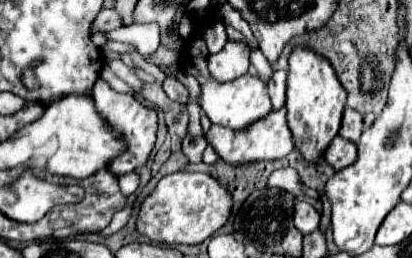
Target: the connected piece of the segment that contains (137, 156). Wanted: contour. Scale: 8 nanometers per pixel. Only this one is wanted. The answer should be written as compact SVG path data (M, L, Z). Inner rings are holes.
M102 77L96 81L94 89L92 89L92 99L96 103L96 111L100 111L100 117L106 121L106 123L112 123L112 129L120 135L124 135L124 151L118 155L118 159L114 159L110 165L108 165L108 171L116 177L120 175L126 175L126 173L132 173L140 167L144 167L150 159L150 153L154 149L154 143L156 143L156 129L158 129L158 111L154 107L148 107L144 105L142 101L138 101L134 95L130 93L118 93L114 91Z

